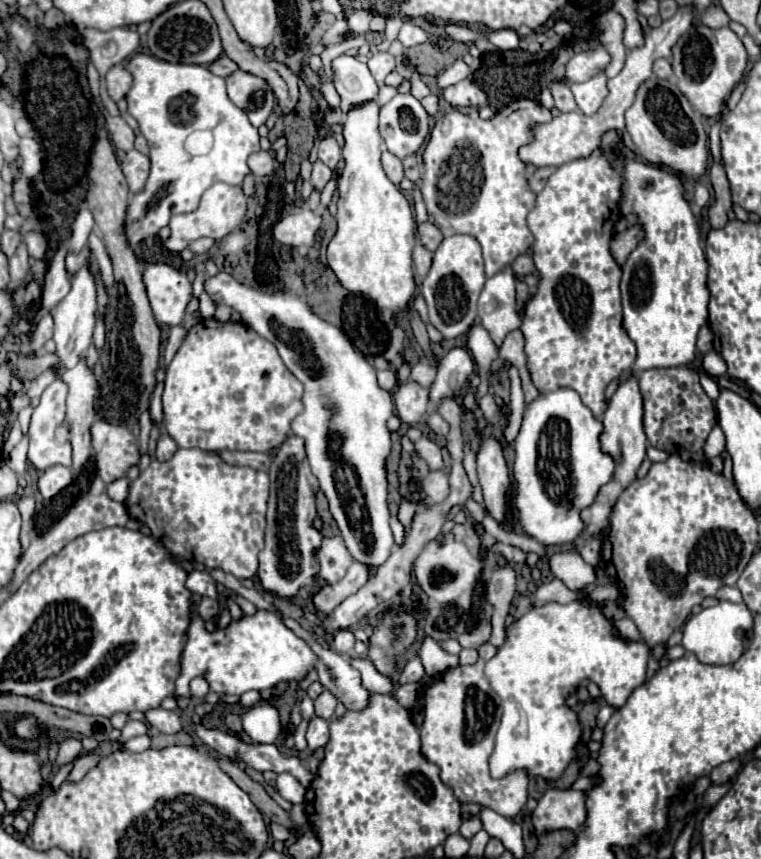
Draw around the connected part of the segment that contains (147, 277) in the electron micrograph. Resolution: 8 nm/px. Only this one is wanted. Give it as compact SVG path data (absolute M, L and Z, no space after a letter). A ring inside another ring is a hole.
M147 264L143 268L143 280L145 280L145 286L147 286L147 296L149 296L149 302L151 302L157 324L165 324L165 326L171 328L171 342L167 344L165 354L163 354L163 362L167 366L173 360L177 348L181 346L181 342L183 342L183 338L187 334L187 330L181 326L181 322L185 318L187 304L189 304L189 300L193 296L191 282L189 282L187 276L183 276L179 270L167 266L167 264Z

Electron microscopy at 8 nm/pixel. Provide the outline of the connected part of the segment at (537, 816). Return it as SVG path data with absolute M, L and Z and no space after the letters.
M549 788L541 798L537 808L533 810L533 826L537 834L547 830L573 830L581 832L587 820L585 808L585 792L579 790L557 790Z

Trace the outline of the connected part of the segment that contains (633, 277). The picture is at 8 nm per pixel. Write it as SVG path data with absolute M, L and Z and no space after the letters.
M625 160L625 184L623 184L623 198L621 198L621 212L629 214L635 212L639 222L645 228L643 242L629 254L623 276L621 276L621 304L623 304L623 320L621 326L625 328L627 336L637 346L637 360L631 366L633 374L641 374L649 368L671 368L683 366L695 360L695 342L697 332L703 324L707 324L709 312L709 290L705 288L707 264L701 246L699 222L691 212L689 202L683 198L683 182L677 174L667 168L651 166L647 162Z

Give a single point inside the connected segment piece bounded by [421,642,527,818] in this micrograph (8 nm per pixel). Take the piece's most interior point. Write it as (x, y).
(462, 714)

